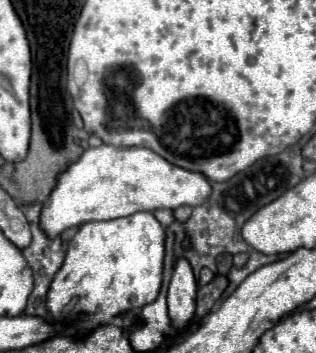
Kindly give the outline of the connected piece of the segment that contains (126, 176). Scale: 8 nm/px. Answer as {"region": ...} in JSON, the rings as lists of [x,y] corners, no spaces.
{"region":[[[102,144],[88,148],[78,162],[58,176],[58,186],[50,194],[40,216],[40,226],[50,238],[62,234],[70,226],[94,220],[116,220],[136,212],[154,212],[160,208],[174,210],[178,206],[200,206],[212,194],[212,184],[200,172],[188,172],[150,148],[112,148]]]}

